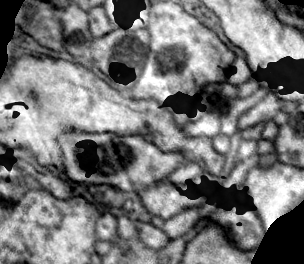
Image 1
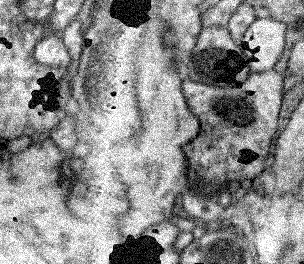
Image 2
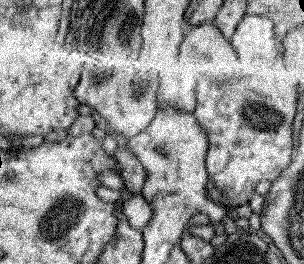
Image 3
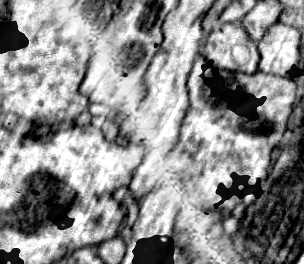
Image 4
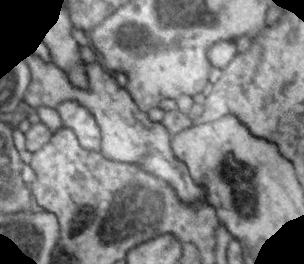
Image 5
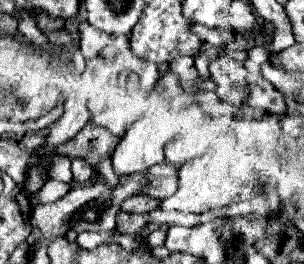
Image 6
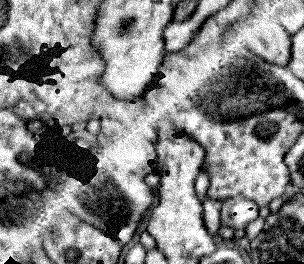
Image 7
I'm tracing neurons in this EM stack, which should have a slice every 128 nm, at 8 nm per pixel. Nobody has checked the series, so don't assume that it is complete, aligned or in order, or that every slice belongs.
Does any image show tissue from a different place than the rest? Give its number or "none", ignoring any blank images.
6

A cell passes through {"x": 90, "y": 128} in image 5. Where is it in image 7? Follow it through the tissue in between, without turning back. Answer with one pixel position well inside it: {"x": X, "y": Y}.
{"x": 202, "y": 183}

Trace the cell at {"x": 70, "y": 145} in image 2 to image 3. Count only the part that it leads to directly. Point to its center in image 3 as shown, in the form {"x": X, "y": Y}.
{"x": 85, "y": 125}

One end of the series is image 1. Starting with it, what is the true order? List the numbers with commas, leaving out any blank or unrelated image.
1, 2, 3, 4, 5, 7

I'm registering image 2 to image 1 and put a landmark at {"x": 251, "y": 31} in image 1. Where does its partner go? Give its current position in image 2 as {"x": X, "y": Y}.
{"x": 288, "y": 164}

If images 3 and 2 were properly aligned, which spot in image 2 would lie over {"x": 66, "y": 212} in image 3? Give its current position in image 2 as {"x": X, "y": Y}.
{"x": 46, "y": 208}

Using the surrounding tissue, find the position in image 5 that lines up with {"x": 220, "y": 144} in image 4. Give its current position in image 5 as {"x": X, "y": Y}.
{"x": 93, "y": 178}

